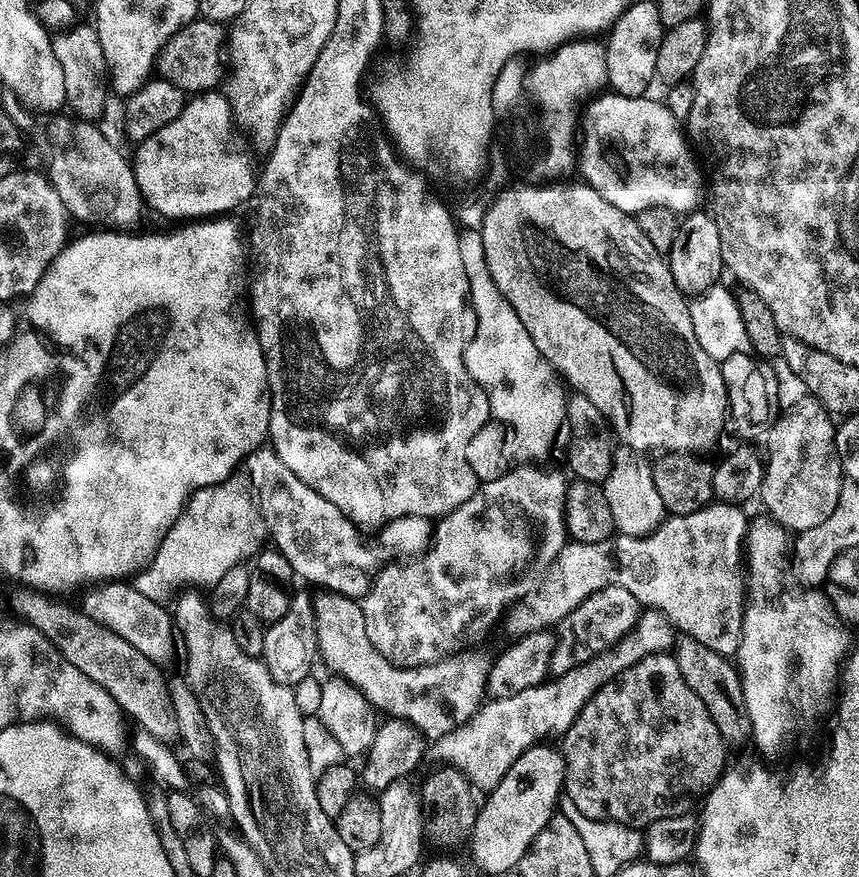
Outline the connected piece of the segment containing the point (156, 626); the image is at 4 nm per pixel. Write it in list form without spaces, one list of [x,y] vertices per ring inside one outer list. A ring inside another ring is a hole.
[[[104,582],[99,586],[89,587],[88,590],[89,592],[84,596],[84,604],[82,603],[82,611],[90,618],[94,618],[94,622],[98,622],[104,628],[114,630],[114,634],[118,634],[118,638],[126,638],[126,642],[130,642],[130,646],[134,646],[134,650],[146,654],[146,658],[150,658],[158,666],[163,665],[163,660],[171,658],[172,640],[174,644],[174,620],[169,609],[168,612],[164,609],[163,603],[138,594],[136,588],[128,582]]]

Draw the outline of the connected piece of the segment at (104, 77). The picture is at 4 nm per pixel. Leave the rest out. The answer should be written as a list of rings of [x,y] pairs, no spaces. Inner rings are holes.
[[[73,23],[52,36],[54,58],[62,66],[62,78],[66,78],[66,104],[79,119],[89,122],[99,121],[104,107],[110,97],[110,77],[108,63],[102,54],[102,42],[98,42],[98,34],[91,23]]]

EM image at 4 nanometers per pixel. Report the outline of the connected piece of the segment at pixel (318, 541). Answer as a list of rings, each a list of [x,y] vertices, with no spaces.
[[[261,446],[249,454],[246,475],[254,489],[268,540],[276,551],[290,562],[297,577],[317,584],[322,590],[339,592],[341,596],[362,598],[368,593],[377,572],[386,564],[407,557],[412,547],[419,542],[416,532],[408,532],[407,523],[396,522],[390,530],[379,533],[377,540],[367,540],[365,533],[334,502],[326,502],[322,494],[310,490],[282,462],[282,458],[270,446]]]

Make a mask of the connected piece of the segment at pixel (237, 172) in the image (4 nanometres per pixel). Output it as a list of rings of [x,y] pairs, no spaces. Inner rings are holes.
[[[213,90],[211,92],[202,92],[193,95],[191,99],[185,103],[182,114],[178,114],[178,118],[174,118],[174,122],[170,122],[167,126],[162,126],[162,130],[158,130],[158,134],[150,134],[150,138],[139,141],[136,152],[136,160],[134,156],[134,167],[136,169],[136,181],[138,182],[138,190],[143,197],[145,205],[149,209],[151,207],[160,216],[169,216],[172,220],[180,220],[179,222],[192,222],[197,218],[216,218],[219,212],[230,212],[232,214],[235,208],[240,208],[244,203],[251,201],[256,195],[256,185],[258,183],[258,168],[252,165],[252,156],[248,153],[248,148],[244,145],[244,140],[240,136],[236,136],[238,123],[236,115],[232,112],[232,107],[228,101],[227,95],[223,91]]]

